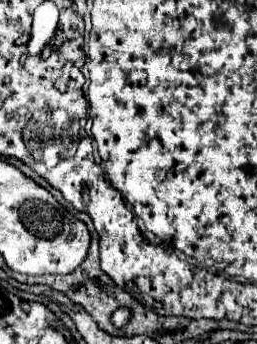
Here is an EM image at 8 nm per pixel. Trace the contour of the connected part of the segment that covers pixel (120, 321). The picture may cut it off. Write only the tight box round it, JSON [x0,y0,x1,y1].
[112,306,132,328]

